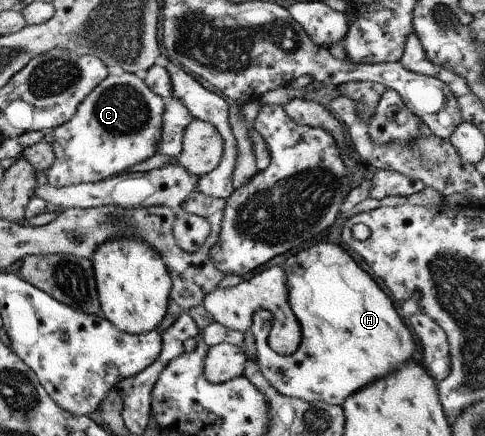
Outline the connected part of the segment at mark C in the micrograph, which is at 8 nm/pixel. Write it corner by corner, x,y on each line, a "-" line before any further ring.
125,72
119,77
109,75
85,97
70,121
51,131
55,136
55,141
51,144
54,161
46,171
48,183
57,188
88,182
98,183
123,174
134,165
155,156
162,139
164,112
163,99
149,89
141,75
130,72

